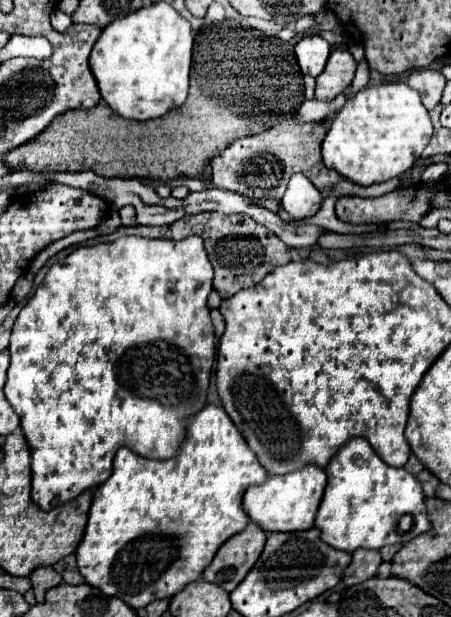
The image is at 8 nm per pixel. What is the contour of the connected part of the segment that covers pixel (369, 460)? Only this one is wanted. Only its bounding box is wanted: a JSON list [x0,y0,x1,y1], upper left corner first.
[315,438,431,554]

